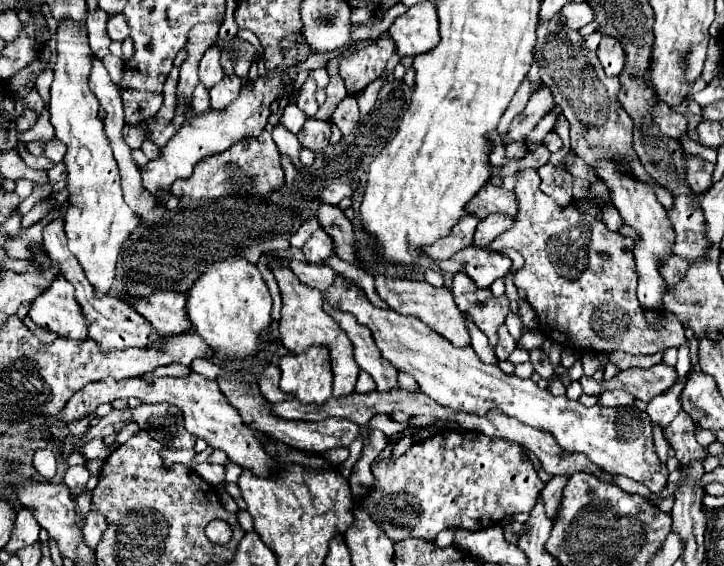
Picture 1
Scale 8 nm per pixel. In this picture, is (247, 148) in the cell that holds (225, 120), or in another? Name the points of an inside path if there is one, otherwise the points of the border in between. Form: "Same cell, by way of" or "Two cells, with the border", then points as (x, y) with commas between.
Two cells, with the border (174, 184), (176, 179), (189, 179), (194, 167), (203, 158), (228, 150), (234, 143), (239, 142), (240, 139), (256, 138), (265, 129)

